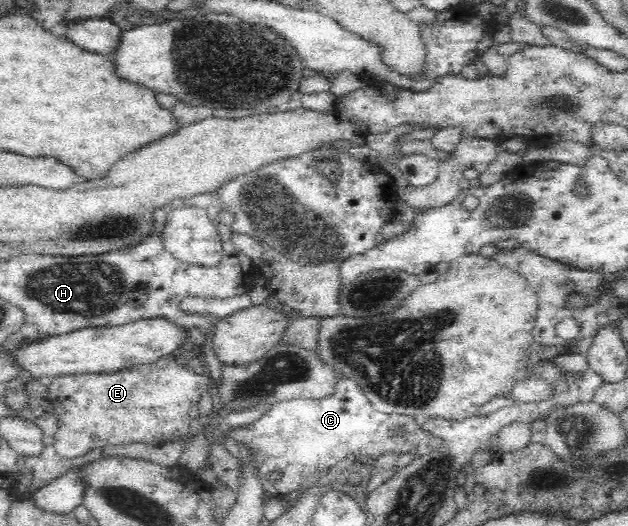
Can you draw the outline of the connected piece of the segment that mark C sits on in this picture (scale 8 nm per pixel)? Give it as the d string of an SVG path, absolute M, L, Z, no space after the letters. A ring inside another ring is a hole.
M337 374L336 392L330 398L321 400L299 400L292 398L272 404L272 408L256 422L251 429L234 429L230 435L237 441L246 438L251 446L259 449L262 463L259 474L262 474L263 485L272 497L281 497L295 489L308 476L316 475L326 467L331 467L347 455L356 453L358 460L373 456L378 458L386 450L406 452L408 447L395 448L403 434L402 428L412 424L412 418L400 414L388 414L374 410L360 385Z

